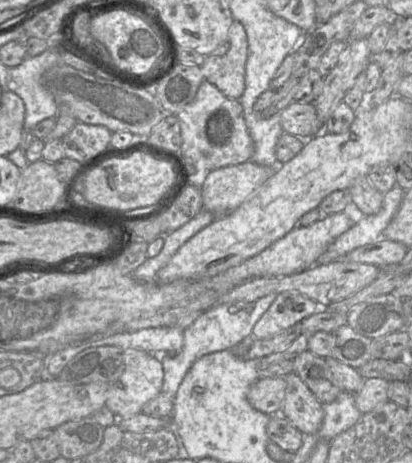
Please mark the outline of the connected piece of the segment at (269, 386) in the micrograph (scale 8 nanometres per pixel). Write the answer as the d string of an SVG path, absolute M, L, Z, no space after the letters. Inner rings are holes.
M284 377L262 378L251 386L247 399L256 410L273 415L280 413L286 388L287 383Z

